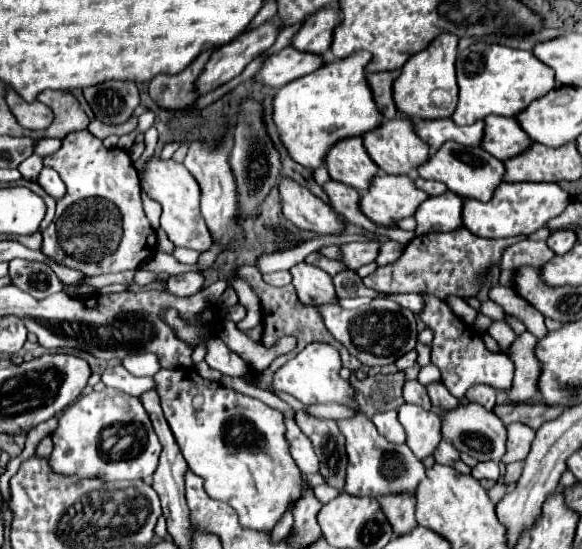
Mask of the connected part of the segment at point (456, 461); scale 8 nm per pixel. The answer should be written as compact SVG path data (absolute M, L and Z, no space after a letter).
M443 440L443 442L439 444L439 448L435 450L433 458L437 460L437 464L447 464L447 466L455 468L455 470L461 472L461 474L471 474L471 468L469 468L465 462L461 462L459 452L457 452L455 446L453 446L451 442L447 442L447 440Z

